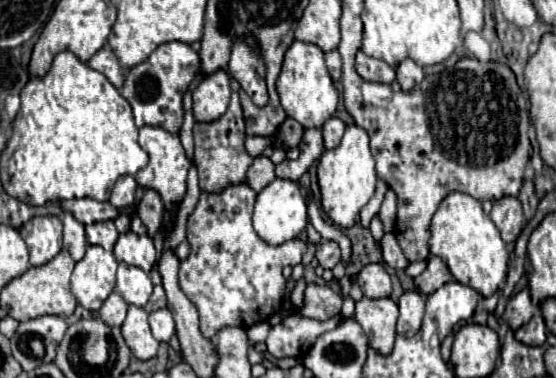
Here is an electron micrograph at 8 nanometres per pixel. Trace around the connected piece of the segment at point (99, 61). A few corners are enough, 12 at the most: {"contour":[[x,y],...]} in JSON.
{"contour":[[107,45],[89,59],[103,73],[117,89],[125,69]]}

